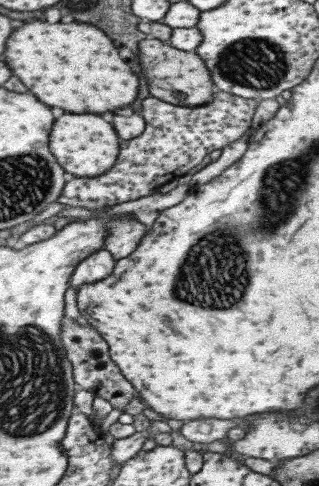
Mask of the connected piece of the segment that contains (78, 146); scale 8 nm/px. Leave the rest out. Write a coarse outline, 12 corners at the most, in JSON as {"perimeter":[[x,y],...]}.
{"perimeter":[[63,115],[51,151],[66,173],[99,178],[123,139],[99,115]]}

